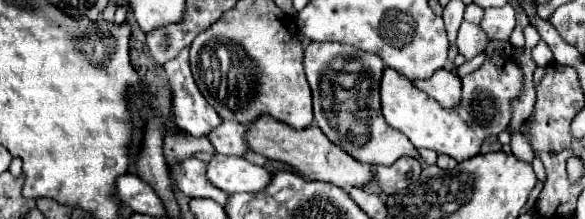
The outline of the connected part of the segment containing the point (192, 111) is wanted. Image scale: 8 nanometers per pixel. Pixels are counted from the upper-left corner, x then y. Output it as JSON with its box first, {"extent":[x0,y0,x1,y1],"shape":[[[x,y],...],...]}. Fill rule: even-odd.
{"extent":[164,47,222,137],"shape":[[[188,47],[182,49],[176,59],[164,63],[164,71],[172,91],[172,123],[192,137],[206,137],[214,127],[220,125],[222,119],[200,95],[200,89],[194,83],[190,73]]]}

